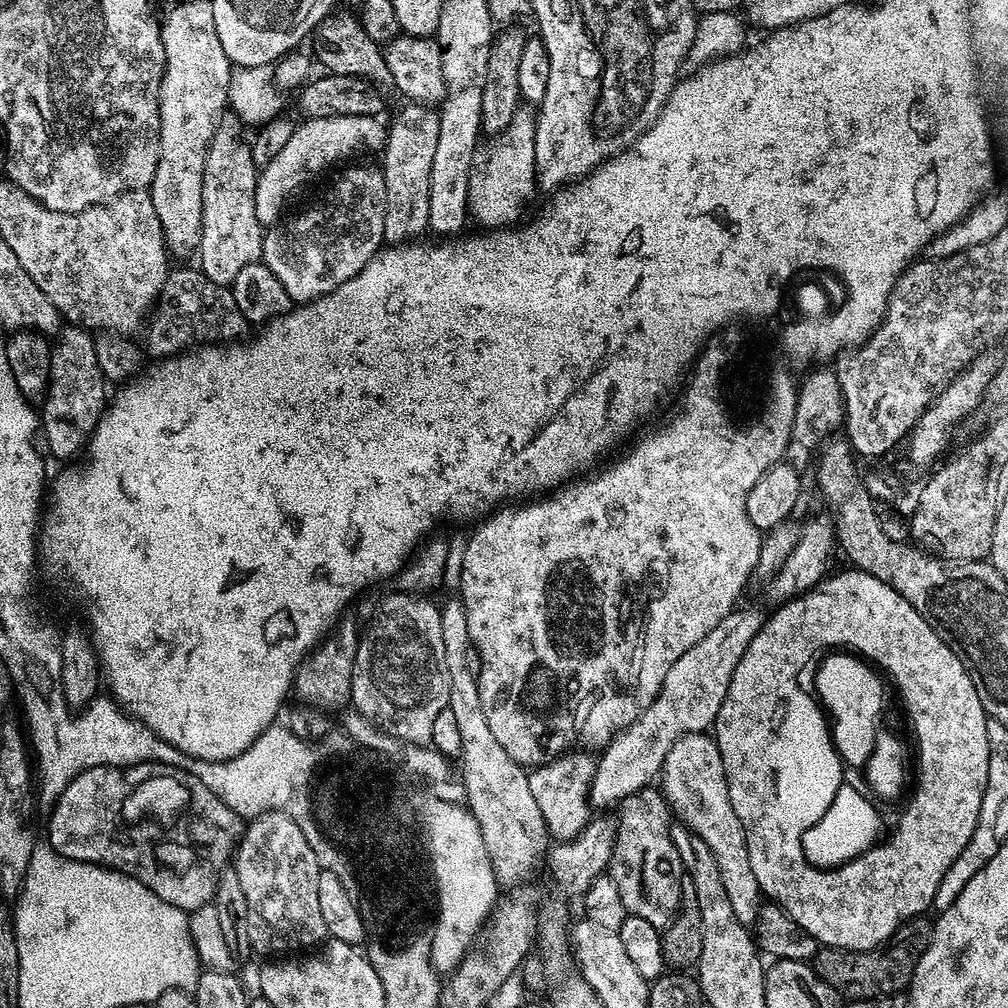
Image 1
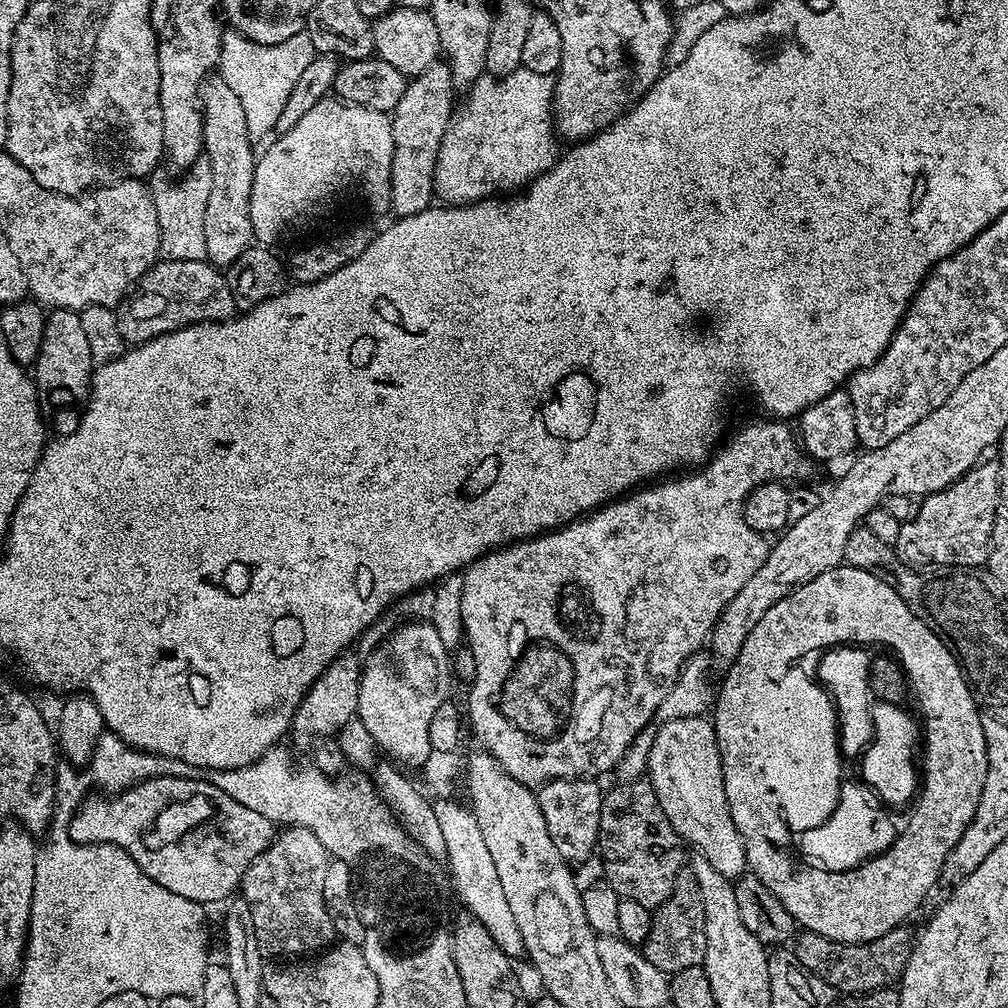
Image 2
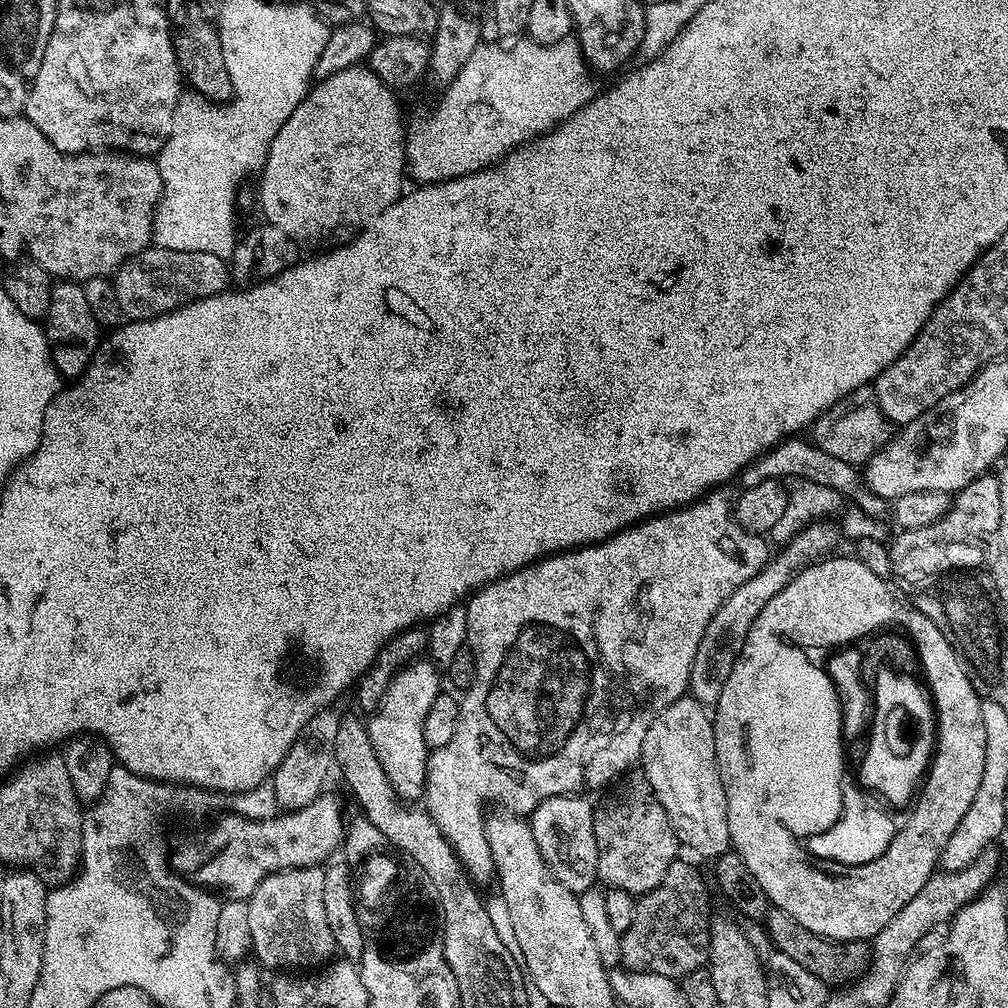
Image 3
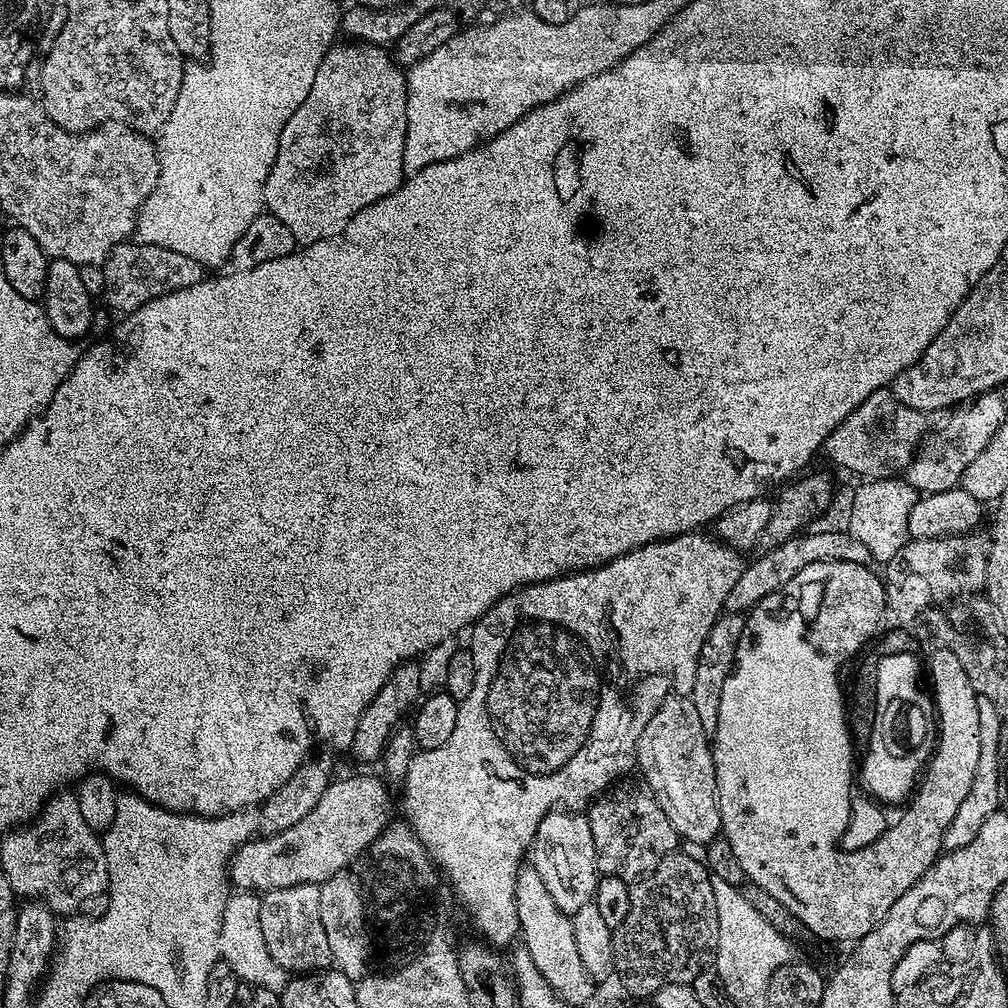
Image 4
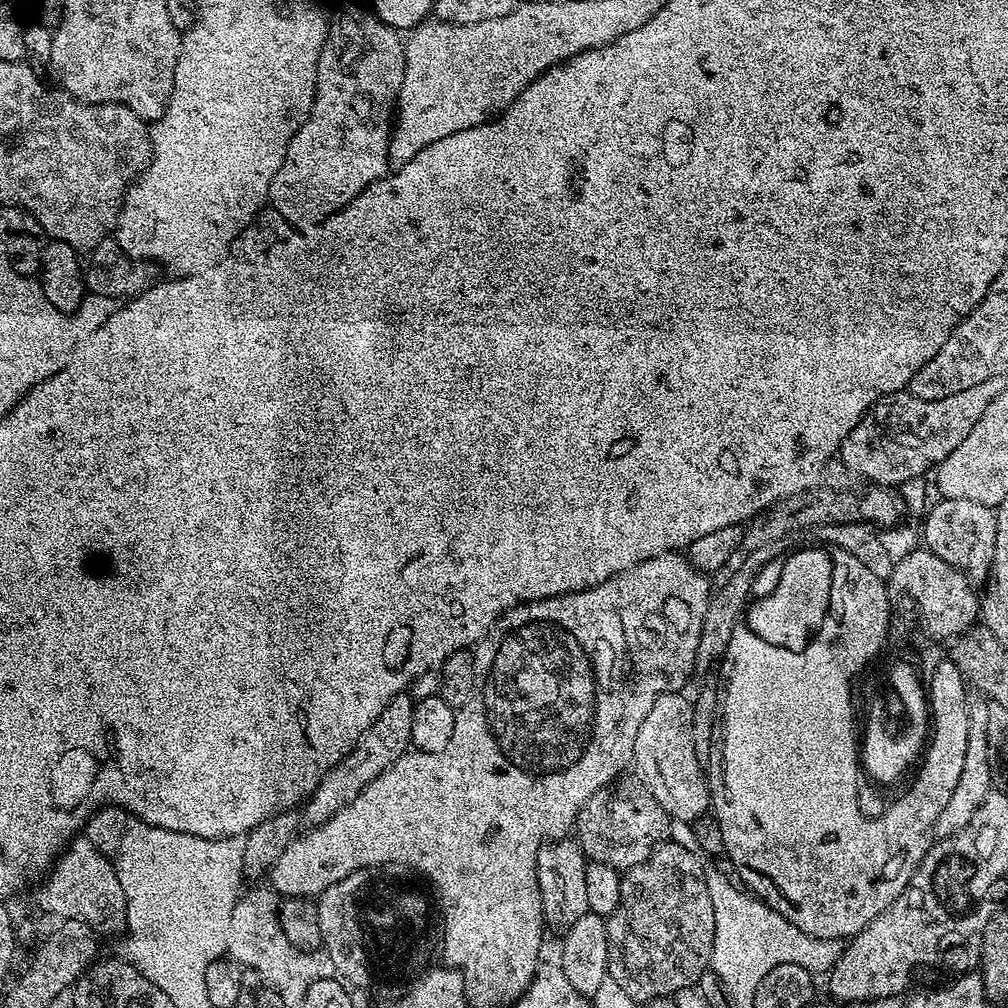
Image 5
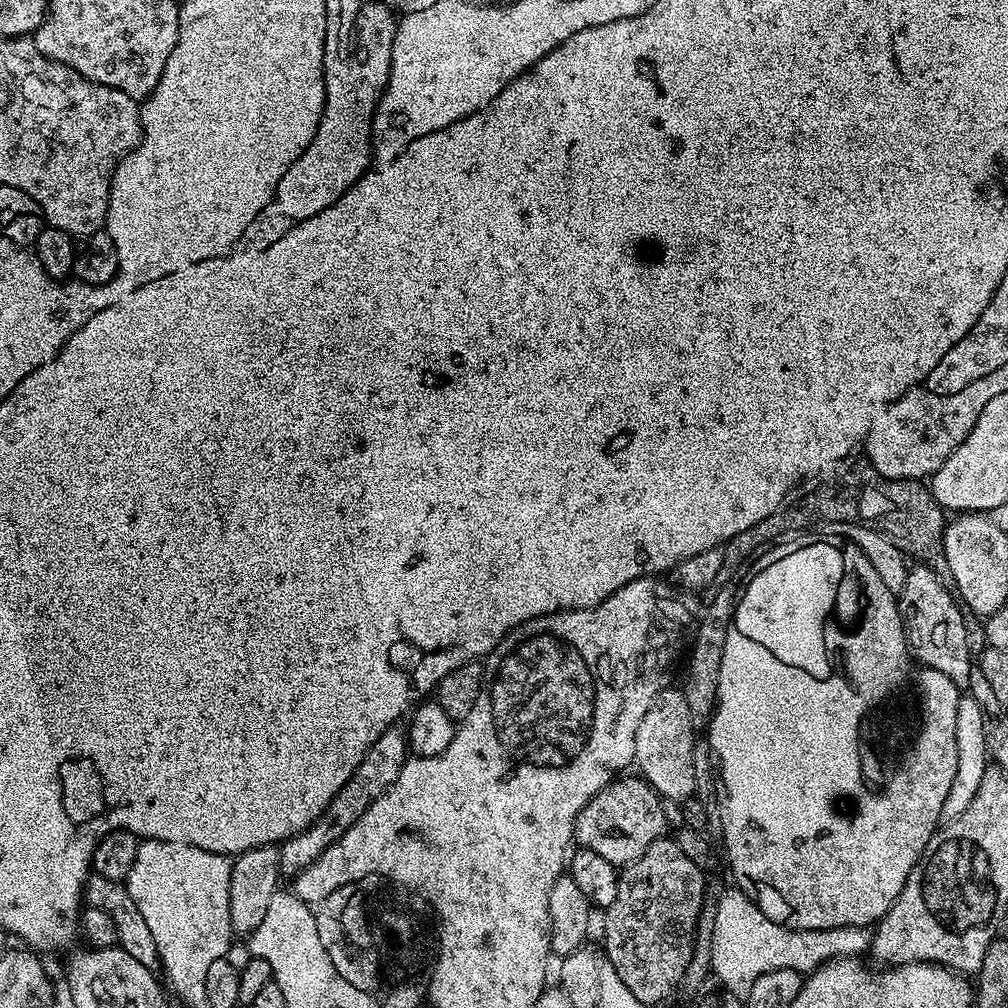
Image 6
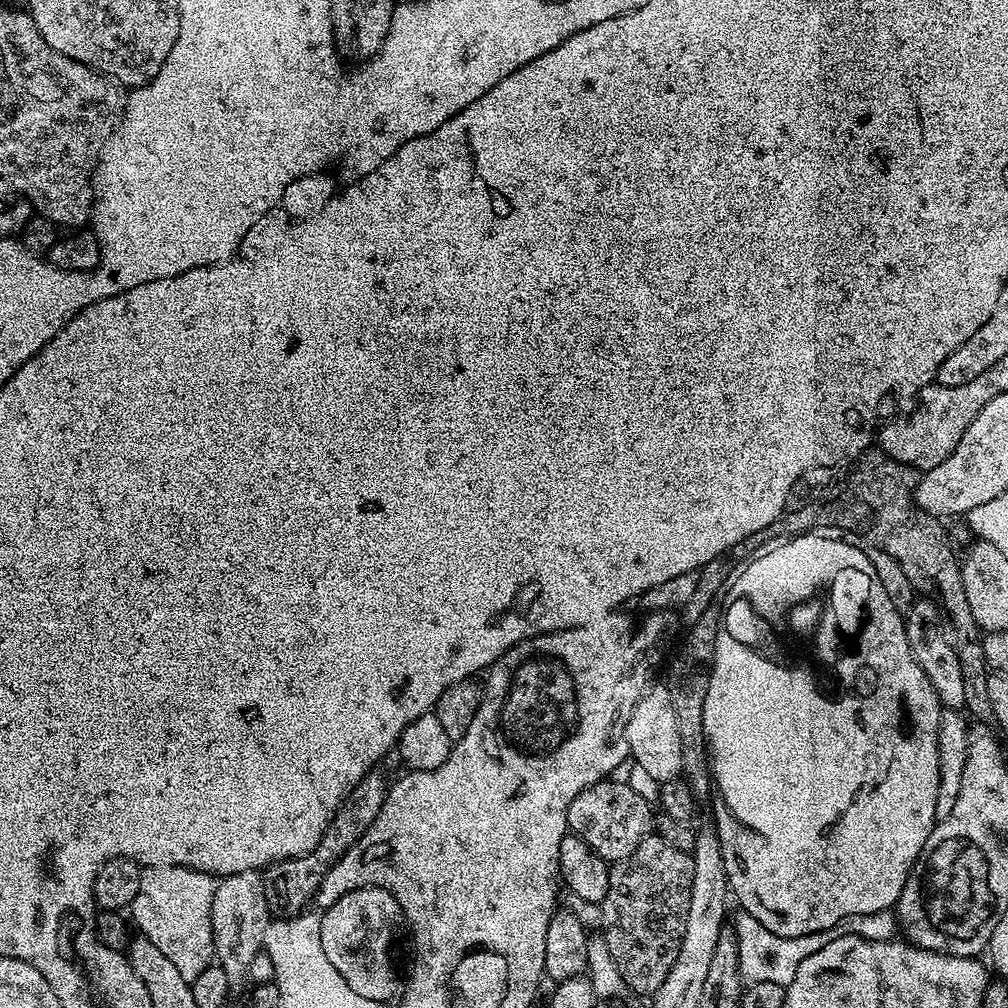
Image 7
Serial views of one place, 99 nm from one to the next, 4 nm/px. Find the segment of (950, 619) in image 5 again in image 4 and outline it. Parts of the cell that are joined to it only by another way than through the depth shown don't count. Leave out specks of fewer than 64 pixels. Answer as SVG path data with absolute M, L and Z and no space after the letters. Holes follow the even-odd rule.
M950 535L944 537L948 544L924 544L924 552L932 552L932 556L924 556L920 552L920 544L909 539L912 548L904 552L904 560L890 559L887 562L892 568L892 580L912 580L916 576L916 584L920 588L928 588L928 592L940 592L940 596L949 597L952 593L977 588L988 578L988 555L980 548L979 540L969 540L967 535Z

